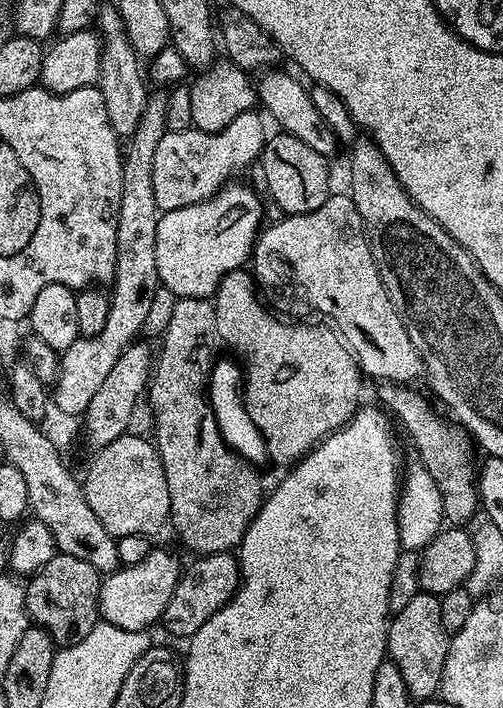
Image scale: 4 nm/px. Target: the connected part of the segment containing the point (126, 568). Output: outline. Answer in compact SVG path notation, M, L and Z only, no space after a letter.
M160 546L153 547L146 558L137 564L125 564L101 579L98 606L100 620L122 630L142 632L151 629L151 624L163 617L166 606L180 581L182 563L172 552Z

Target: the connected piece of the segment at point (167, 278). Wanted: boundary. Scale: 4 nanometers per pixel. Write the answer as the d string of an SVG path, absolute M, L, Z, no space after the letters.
M229 182L209 198L197 204L182 206L178 210L163 213L156 221L156 237L154 238L154 259L158 262L158 278L160 284L176 298L215 297L222 278L231 272L239 272L249 263L252 250L256 246L256 238L262 231L260 219L264 216L264 208L260 205L260 196L252 188L244 184Z

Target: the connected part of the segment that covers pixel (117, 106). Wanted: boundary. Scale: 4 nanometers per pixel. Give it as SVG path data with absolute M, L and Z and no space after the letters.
M108 6L101 12L99 9L95 13L94 24L98 29L99 39L102 41L100 78L98 81L102 102L106 102L106 114L110 114L110 126L114 126L116 135L127 138L134 134L134 130L138 126L150 99L149 85L146 83L145 73L143 71L140 73L142 60L130 46L130 42L126 38L126 26L115 6Z

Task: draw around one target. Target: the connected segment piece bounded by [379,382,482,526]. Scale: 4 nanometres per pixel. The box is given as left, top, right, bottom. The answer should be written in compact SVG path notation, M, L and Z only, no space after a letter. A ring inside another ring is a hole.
M384 382L379 385L379 403L408 431L412 444L416 447L419 463L434 478L438 490L442 494L442 510L444 519L449 525L464 526L481 511L480 485L478 483L478 460L472 457L473 441L467 432L459 426L447 424L432 409L433 401L415 392L415 387L407 383ZM396 416L397 417L396 417ZM452 427L452 428L451 428Z

